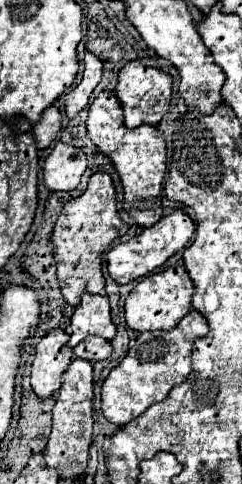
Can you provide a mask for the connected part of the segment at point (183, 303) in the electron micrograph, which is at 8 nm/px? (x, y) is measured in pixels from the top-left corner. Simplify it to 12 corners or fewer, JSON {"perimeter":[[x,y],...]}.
{"perimeter":[[182,265],[144,277],[128,295],[126,325],[168,331],[192,309]]}

